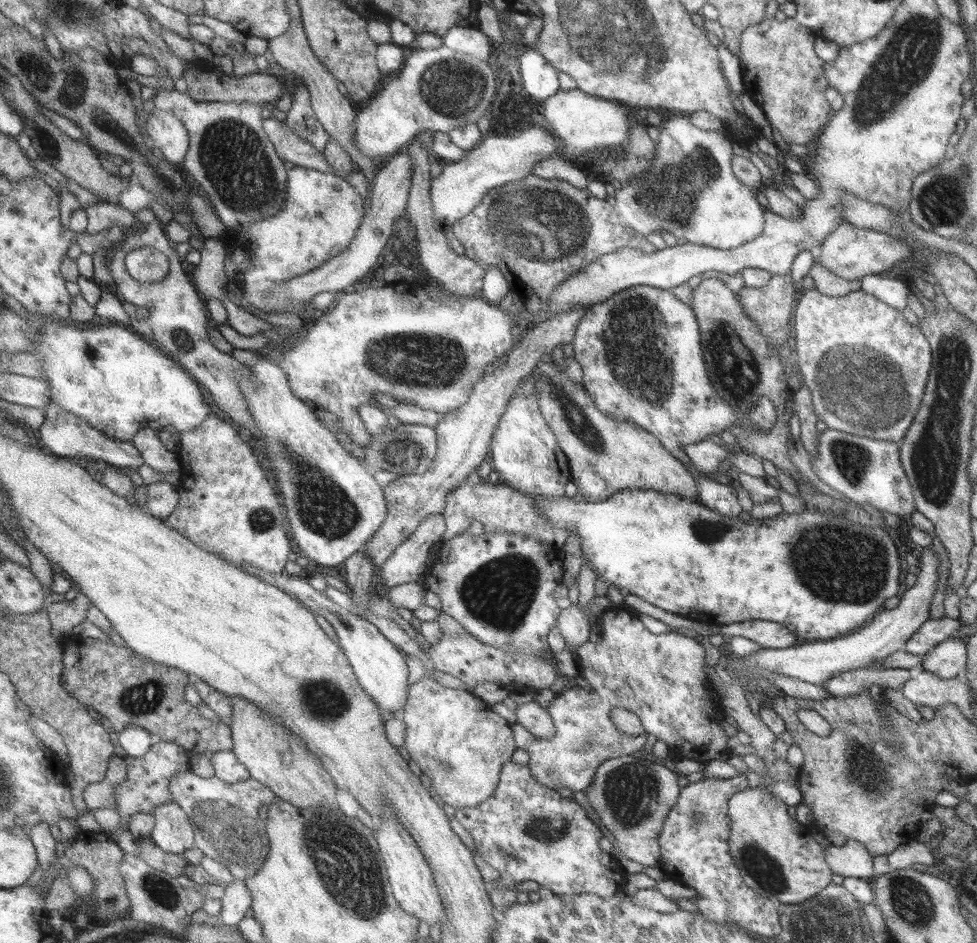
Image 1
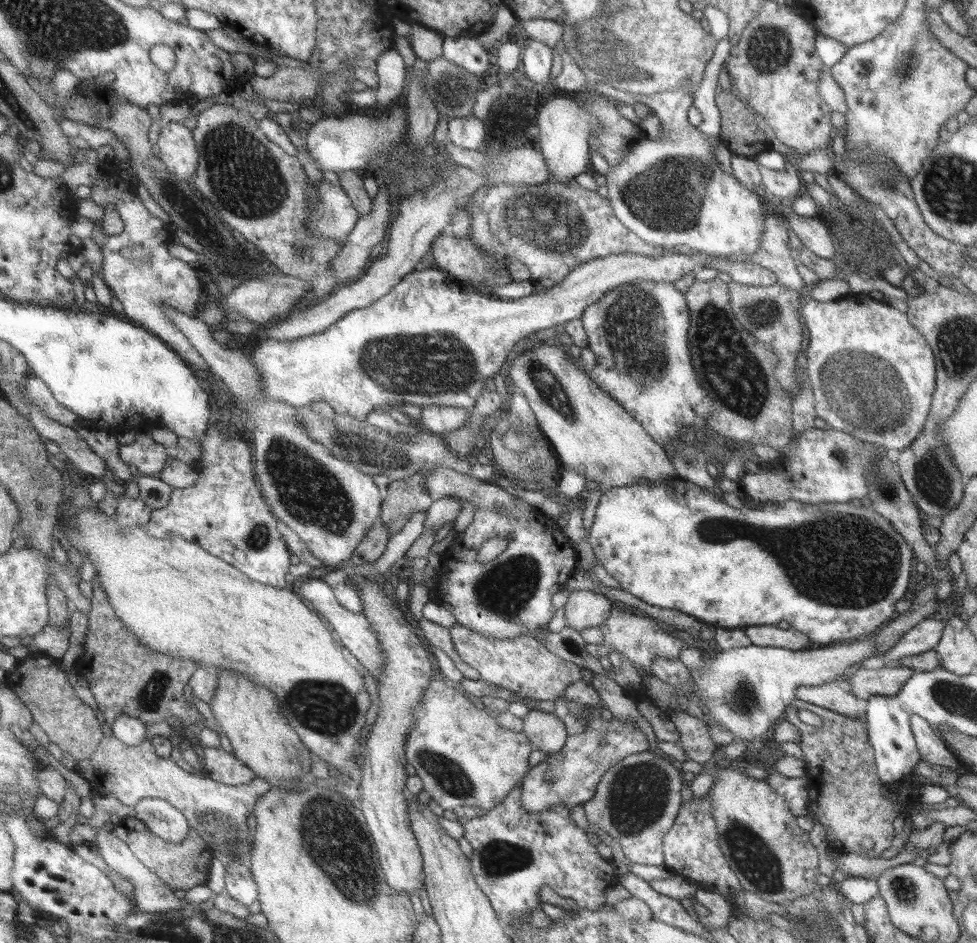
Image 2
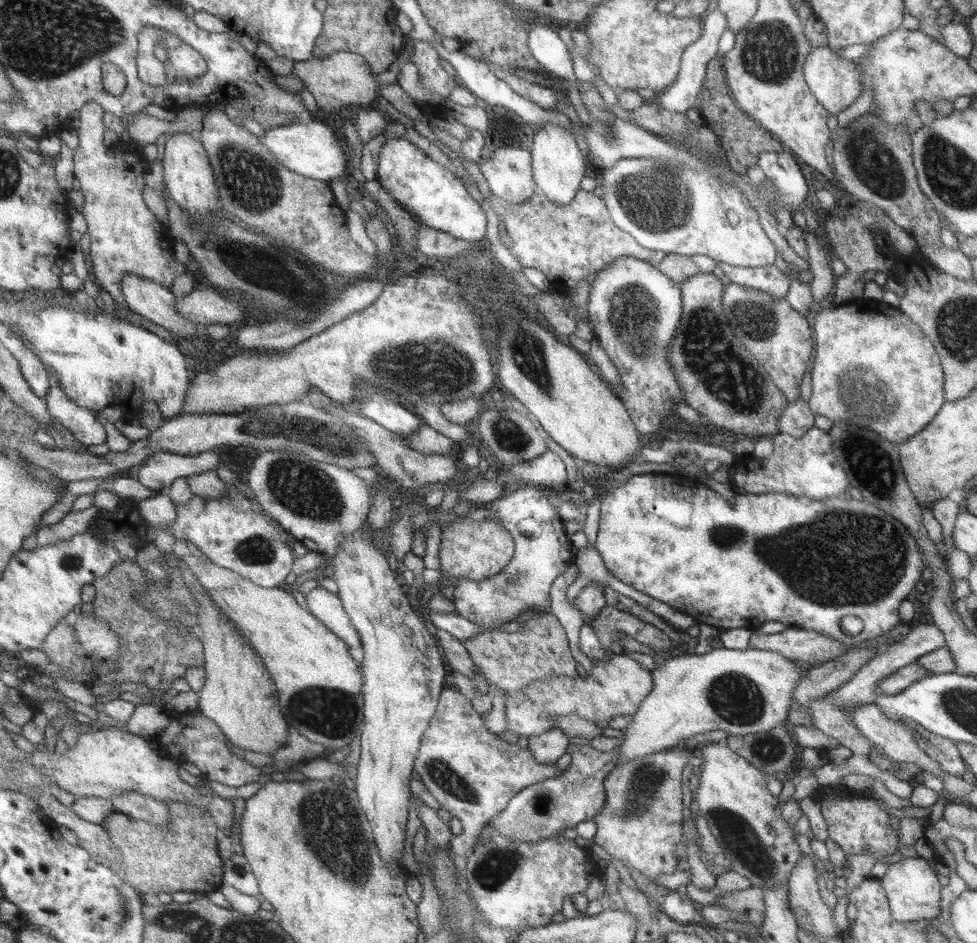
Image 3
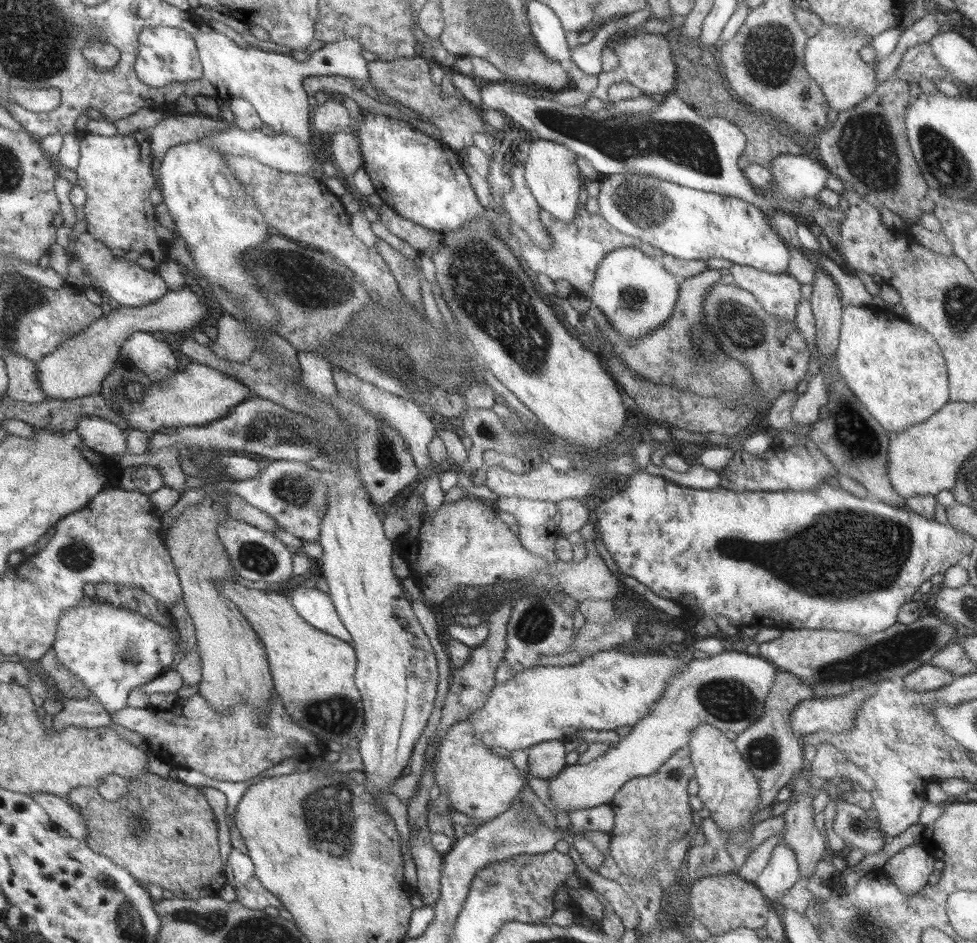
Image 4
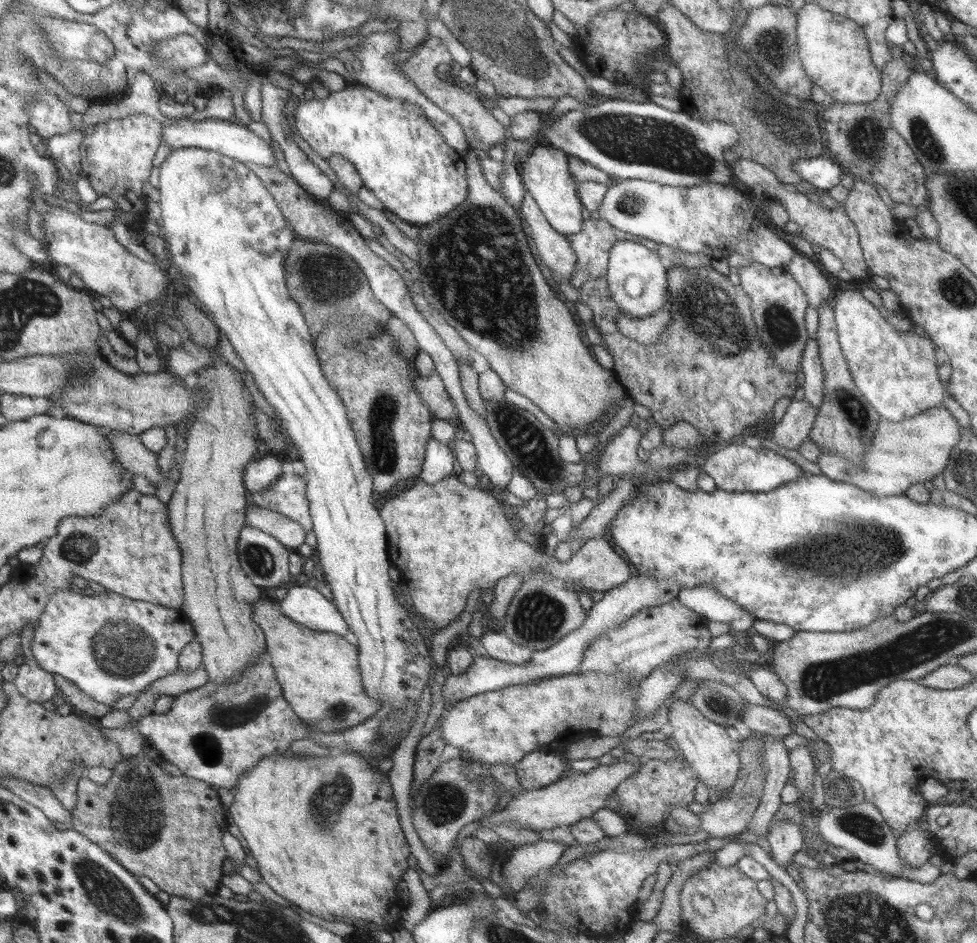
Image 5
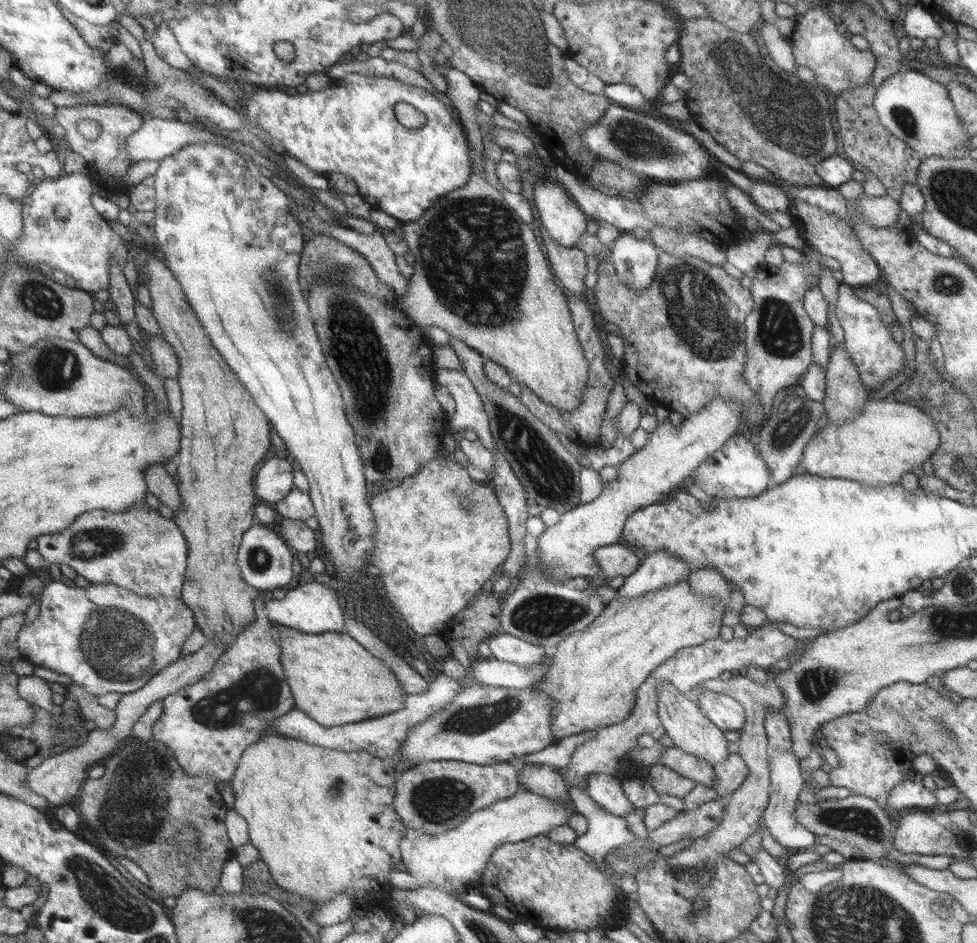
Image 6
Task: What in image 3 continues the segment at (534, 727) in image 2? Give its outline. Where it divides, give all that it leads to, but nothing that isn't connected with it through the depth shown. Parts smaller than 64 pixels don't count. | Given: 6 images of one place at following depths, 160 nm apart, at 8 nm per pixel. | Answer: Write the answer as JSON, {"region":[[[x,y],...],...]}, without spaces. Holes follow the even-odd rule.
{"region":[[[558,727],[528,737],[528,749],[544,765],[552,765],[567,753],[573,739]]]}

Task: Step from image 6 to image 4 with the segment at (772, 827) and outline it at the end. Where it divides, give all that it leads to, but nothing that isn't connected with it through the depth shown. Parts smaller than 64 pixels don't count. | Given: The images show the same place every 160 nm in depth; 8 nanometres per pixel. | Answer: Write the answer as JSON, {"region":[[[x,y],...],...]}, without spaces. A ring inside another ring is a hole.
{"region":[[[785,842],[777,844],[772,851],[770,861],[756,880],[756,887],[766,897],[772,909],[775,909],[775,900],[782,893],[790,892],[794,884],[798,883],[799,867],[796,856]]]}

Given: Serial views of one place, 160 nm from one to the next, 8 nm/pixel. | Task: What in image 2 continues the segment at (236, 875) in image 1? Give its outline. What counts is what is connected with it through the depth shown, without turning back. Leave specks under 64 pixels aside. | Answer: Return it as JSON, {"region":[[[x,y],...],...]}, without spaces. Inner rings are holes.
{"region":[[[111,735],[104,737],[102,744],[91,758],[78,762],[76,768],[99,796],[114,796],[128,806],[138,804],[143,798],[167,800],[184,813],[190,826],[205,834],[205,838],[217,848],[236,857],[236,862],[248,862],[253,849],[254,827],[246,826],[246,820],[258,800],[273,786],[267,778],[251,776],[246,785],[228,786],[210,776],[201,777],[182,769],[176,761],[160,758],[154,743],[144,740],[138,746],[128,746]]]}

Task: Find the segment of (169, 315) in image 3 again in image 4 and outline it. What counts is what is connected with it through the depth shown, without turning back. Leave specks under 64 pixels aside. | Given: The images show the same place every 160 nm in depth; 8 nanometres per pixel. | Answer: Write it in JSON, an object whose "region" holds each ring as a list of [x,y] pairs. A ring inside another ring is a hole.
{"region":[[[88,232],[74,233],[71,235],[70,245],[67,252],[70,253],[70,260],[81,260],[90,276],[94,288],[104,290],[109,298],[114,298],[120,306],[142,307],[147,304],[159,301],[168,291],[168,286],[159,273],[148,271],[138,262],[131,259],[120,258],[107,246],[107,243],[100,242],[94,235]]]}

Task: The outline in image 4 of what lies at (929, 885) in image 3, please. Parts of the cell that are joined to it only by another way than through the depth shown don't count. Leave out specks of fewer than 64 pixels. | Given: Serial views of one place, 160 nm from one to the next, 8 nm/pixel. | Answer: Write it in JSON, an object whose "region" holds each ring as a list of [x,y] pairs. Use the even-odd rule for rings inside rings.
{"region":[[[910,845],[886,861],[882,870],[884,876],[887,877],[896,887],[902,891],[902,895],[914,895],[918,891],[922,891],[928,885],[928,877],[934,872],[934,856],[931,856],[924,845]]]}

